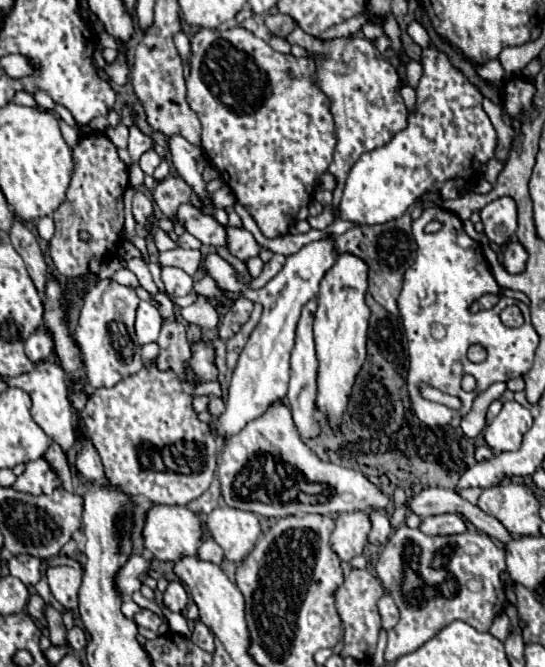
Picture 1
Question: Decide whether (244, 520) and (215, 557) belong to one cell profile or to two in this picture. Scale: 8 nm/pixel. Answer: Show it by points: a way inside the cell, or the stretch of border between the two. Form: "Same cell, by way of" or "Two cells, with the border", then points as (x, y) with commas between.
Two cells, with the border (204, 520), (207, 523), (207, 528), (212, 532), (214, 541), (222, 547), (224, 559)

